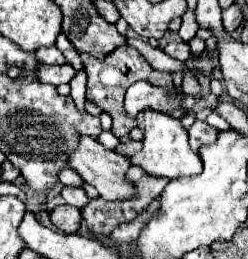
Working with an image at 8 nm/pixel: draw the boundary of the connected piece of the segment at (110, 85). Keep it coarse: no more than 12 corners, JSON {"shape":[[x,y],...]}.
{"shape":[[120,46],[104,58],[82,52],[86,100],[114,120],[118,138],[137,126],[124,92],[146,80],[176,90],[138,50]]}

